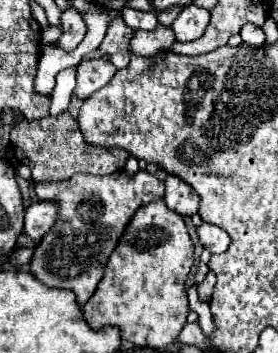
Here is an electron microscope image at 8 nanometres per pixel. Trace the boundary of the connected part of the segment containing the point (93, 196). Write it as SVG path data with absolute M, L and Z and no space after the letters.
M144 169L134 175L118 171L108 177L78 173L58 183L32 181L32 187L40 201L58 201L58 217L54 229L50 229L34 249L30 273L46 287L74 291L78 299L82 299L82 305L94 295L98 281L102 281L104 263L118 245L134 213L150 201L160 199L164 193L164 181Z

